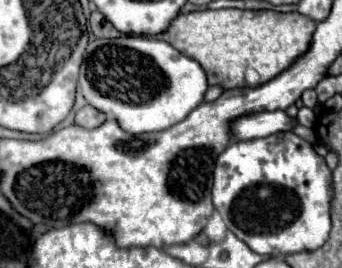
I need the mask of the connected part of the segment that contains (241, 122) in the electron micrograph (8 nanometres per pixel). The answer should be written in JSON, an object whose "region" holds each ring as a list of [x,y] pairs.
{"region":[[[262,111],[262,113],[252,113],[236,119],[232,123],[232,135],[238,141],[246,139],[258,139],[258,137],[268,137],[272,133],[280,131],[290,131],[298,125],[296,117],[290,117],[286,111]]]}

